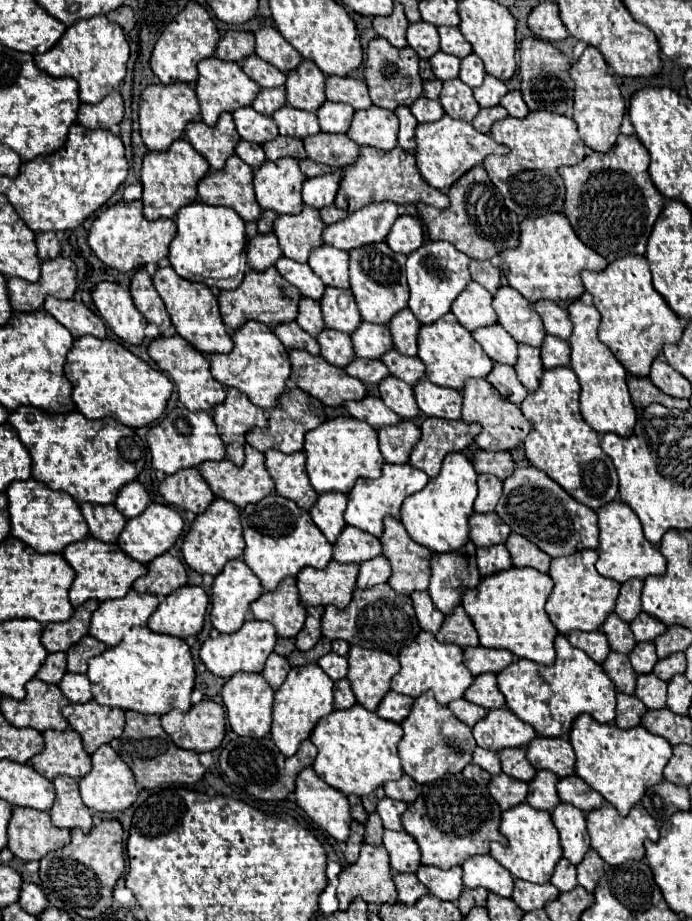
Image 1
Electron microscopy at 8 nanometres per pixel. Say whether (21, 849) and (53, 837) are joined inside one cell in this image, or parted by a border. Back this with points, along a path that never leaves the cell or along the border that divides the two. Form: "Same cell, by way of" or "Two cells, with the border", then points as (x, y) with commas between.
Same cell, by way of (37, 841)

